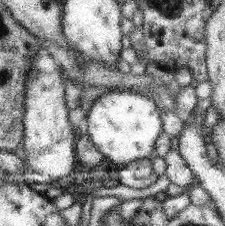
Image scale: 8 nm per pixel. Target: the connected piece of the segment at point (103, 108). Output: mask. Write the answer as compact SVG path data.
M108 91L93 100L86 114L86 132L94 147L113 167L150 157L154 139L160 133L160 117L153 100L147 96L126 91Z

